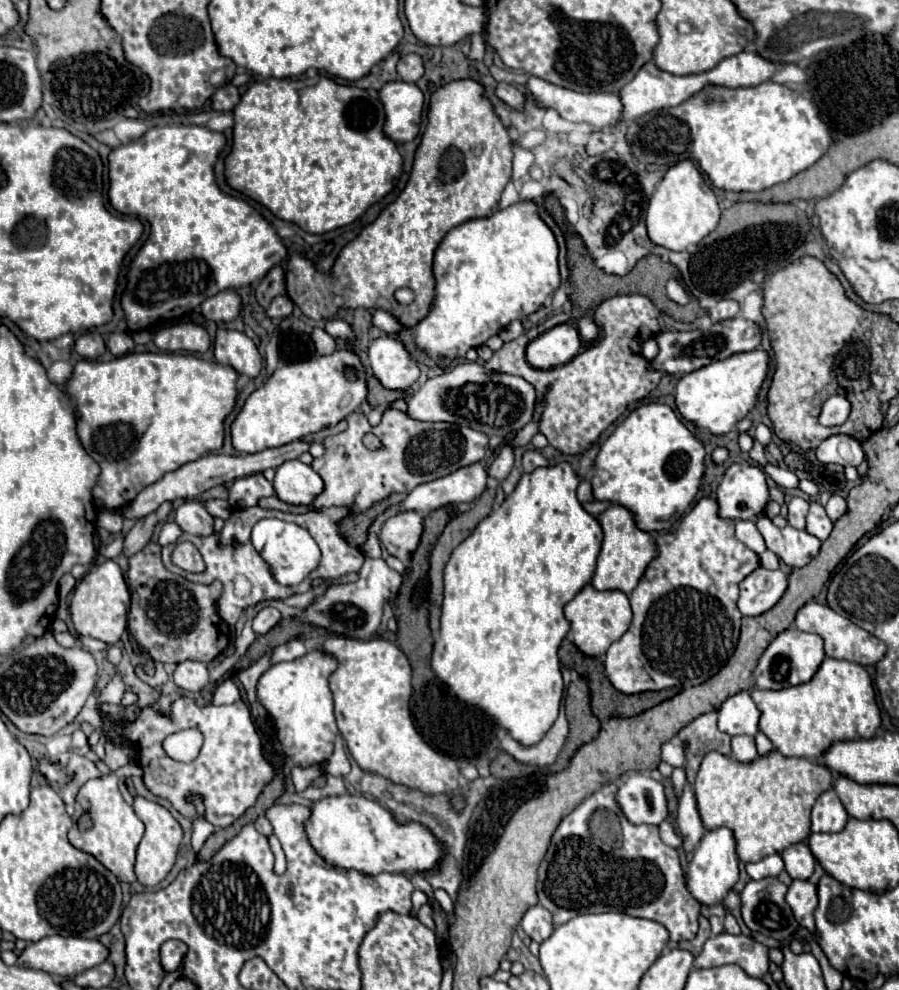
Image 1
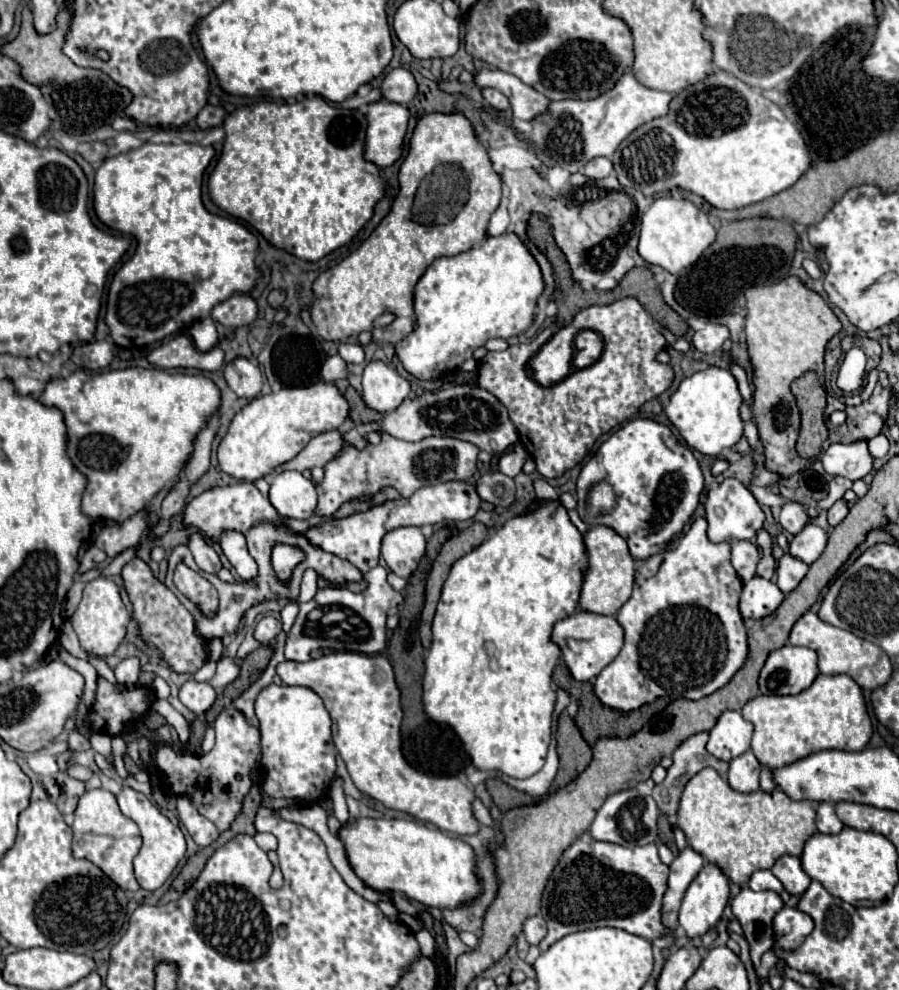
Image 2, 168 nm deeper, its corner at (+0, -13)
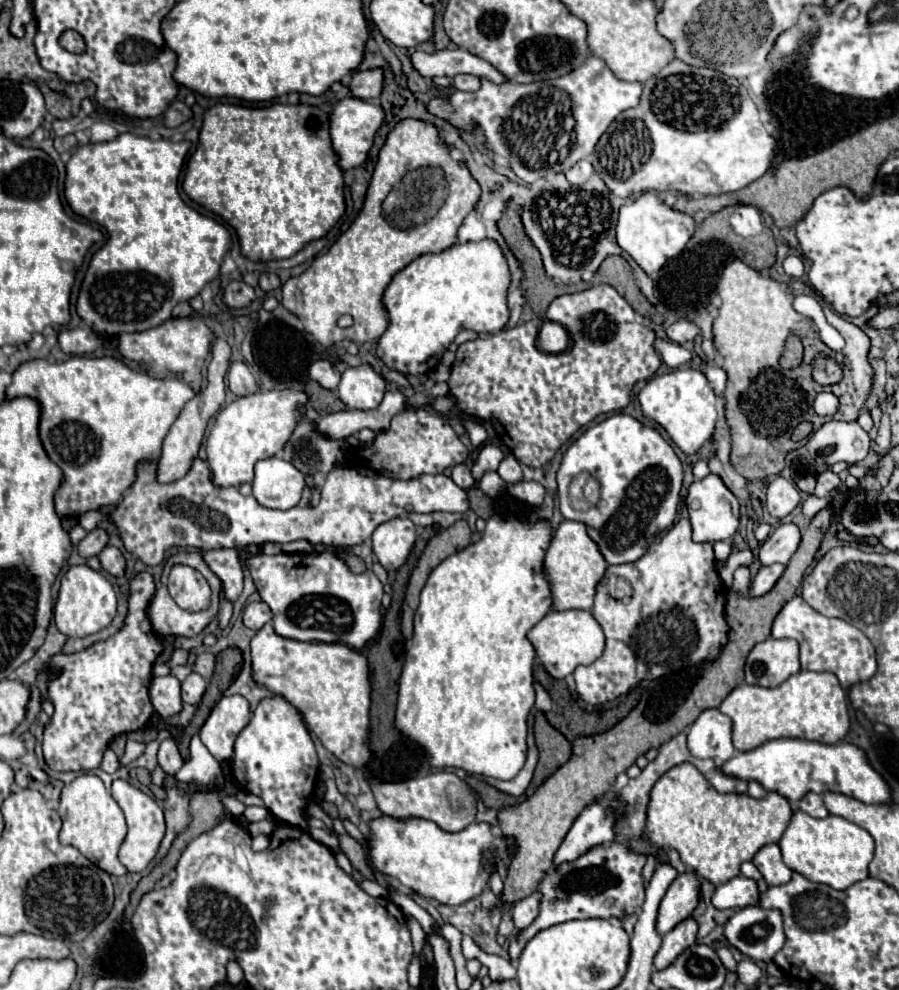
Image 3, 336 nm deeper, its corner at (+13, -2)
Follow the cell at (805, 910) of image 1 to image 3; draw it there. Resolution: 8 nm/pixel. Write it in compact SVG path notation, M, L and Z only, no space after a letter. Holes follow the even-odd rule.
M760 906L736 910L726 922L724 936L754 962L770 962L786 942L780 912L764 910Z

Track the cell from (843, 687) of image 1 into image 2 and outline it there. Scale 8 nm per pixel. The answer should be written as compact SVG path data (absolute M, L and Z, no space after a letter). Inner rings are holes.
M819 675L813 685L799 695L757 695L741 709L741 713L755 725L751 741L755 757L761 765L769 765L771 769L791 765L825 749L861 751L873 735L863 691L849 675Z

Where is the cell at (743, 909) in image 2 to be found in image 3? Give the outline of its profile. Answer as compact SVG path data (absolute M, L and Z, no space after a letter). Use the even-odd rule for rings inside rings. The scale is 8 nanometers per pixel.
M736 876L726 884L716 886L712 904L718 910L736 910L758 904L758 888L756 882L744 876Z

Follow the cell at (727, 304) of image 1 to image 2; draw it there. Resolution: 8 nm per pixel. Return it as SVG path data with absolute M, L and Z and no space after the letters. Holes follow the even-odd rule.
M709 323L705 329L693 335L693 347L701 353L713 353L721 349L723 341L729 339L729 329L719 323Z

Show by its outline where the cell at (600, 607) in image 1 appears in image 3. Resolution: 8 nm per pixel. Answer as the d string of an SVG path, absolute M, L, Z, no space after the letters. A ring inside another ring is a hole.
M550 610L528 632L526 638L534 646L536 656L544 666L544 670L556 680L570 676L580 664L592 664L604 652L604 632L600 630L598 622L592 618L588 610L564 610L564 612Z

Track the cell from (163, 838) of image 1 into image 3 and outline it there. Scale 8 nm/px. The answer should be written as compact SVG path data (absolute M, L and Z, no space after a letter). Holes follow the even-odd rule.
M114 780L112 782L112 796L120 804L120 808L126 816L126 826L128 826L128 834L120 846L118 858L128 868L128 872L142 872L156 856L158 846L164 838L164 830L166 830L164 828L164 812L148 794L144 794L140 788L132 786L128 780Z

